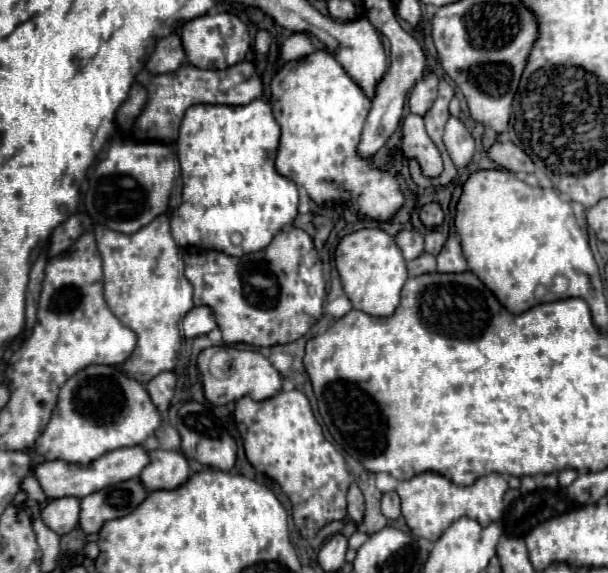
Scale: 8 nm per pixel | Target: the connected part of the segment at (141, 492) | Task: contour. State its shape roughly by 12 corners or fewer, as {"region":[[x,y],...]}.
{"region":[[130,479],[80,501],[80,527],[98,533],[130,515],[148,493]]}

